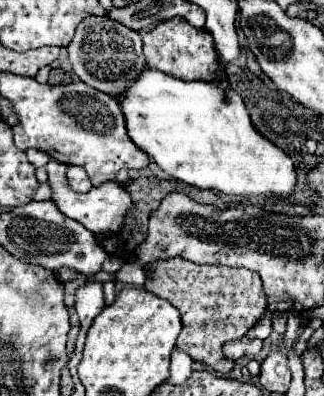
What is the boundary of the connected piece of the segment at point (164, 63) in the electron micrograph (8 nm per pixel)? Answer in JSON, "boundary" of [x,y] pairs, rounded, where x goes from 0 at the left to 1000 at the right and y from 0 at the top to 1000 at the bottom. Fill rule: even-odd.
{"boundary":[[[562,43],[500,53],[463,78],[444,78],[438,104],[444,104],[451,159],[506,184],[556,194],[568,205],[642,205],[642,199],[654,205],[667,189],[679,199],[704,199],[704,189],[691,184],[691,164],[679,159],[673,134],[660,124],[654,88],[636,73],[593,68]]]}

